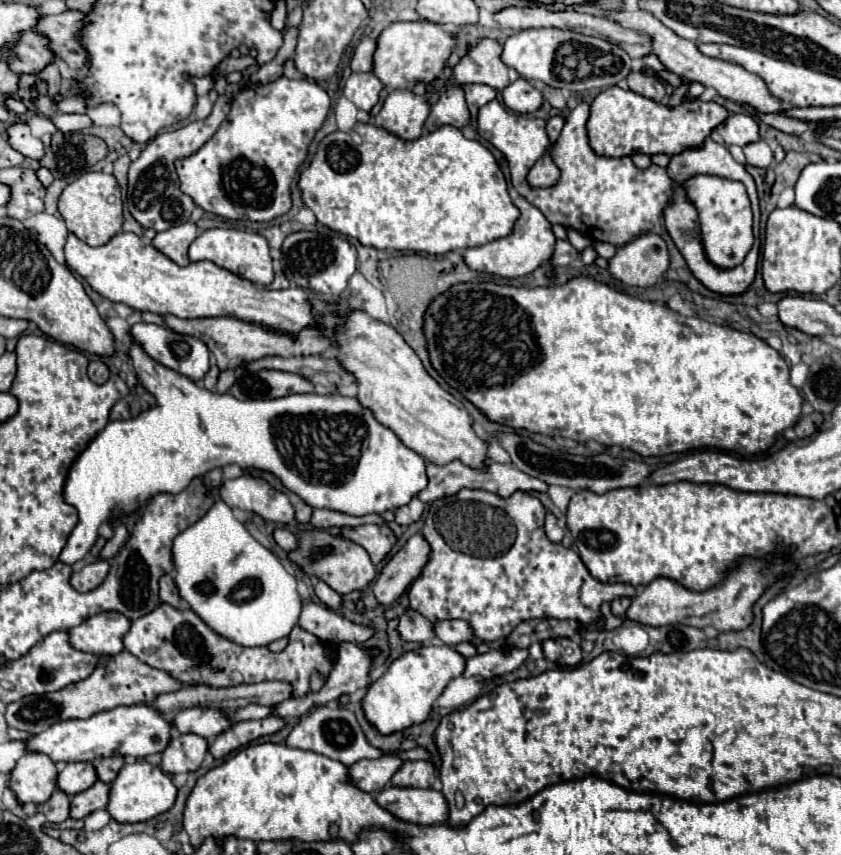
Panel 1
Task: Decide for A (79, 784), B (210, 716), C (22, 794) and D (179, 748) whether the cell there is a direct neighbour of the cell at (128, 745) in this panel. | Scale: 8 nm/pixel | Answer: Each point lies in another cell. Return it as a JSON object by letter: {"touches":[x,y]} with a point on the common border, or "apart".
{"A":{"touches":[81,761]},"B":{"touches":[171,725]},"C":{"touches":[42,753]},"D":{"touches":[168,741]}}

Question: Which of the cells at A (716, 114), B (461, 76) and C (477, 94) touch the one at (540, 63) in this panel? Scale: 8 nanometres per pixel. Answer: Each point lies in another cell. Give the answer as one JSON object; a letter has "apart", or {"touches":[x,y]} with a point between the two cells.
{"A":{"touches":[607,88]},"B":{"touches":[501,58]},"C":"apart"}

